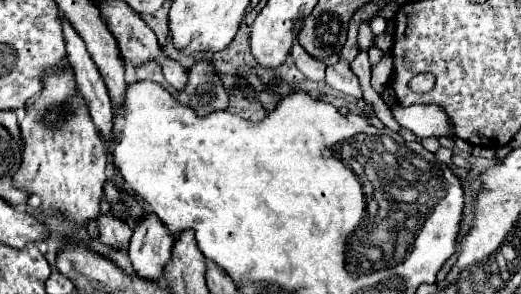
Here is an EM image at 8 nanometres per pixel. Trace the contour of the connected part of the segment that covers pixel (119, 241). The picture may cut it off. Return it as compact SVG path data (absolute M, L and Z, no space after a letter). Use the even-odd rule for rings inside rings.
M111 210L107 214L97 216L97 228L99 228L99 238L101 242L115 246L115 248L127 248L131 240L131 228L125 220L117 218Z

